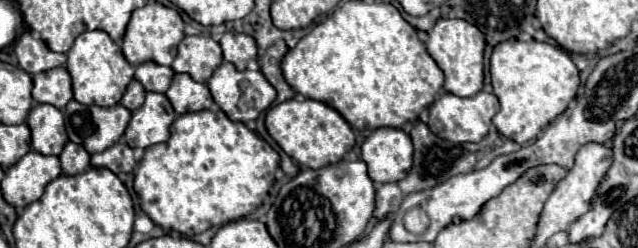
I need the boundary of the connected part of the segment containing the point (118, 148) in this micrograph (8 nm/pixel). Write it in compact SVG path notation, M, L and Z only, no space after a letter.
M116 143L116 145L112 145L110 149L106 149L102 153L94 153L90 161L92 161L92 167L110 169L116 175L130 173L136 165L136 161L132 157L132 149L126 143Z

